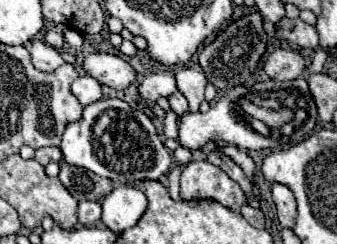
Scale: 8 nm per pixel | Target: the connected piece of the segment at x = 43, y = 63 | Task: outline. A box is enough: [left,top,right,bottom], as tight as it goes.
[30,39,64,71]

